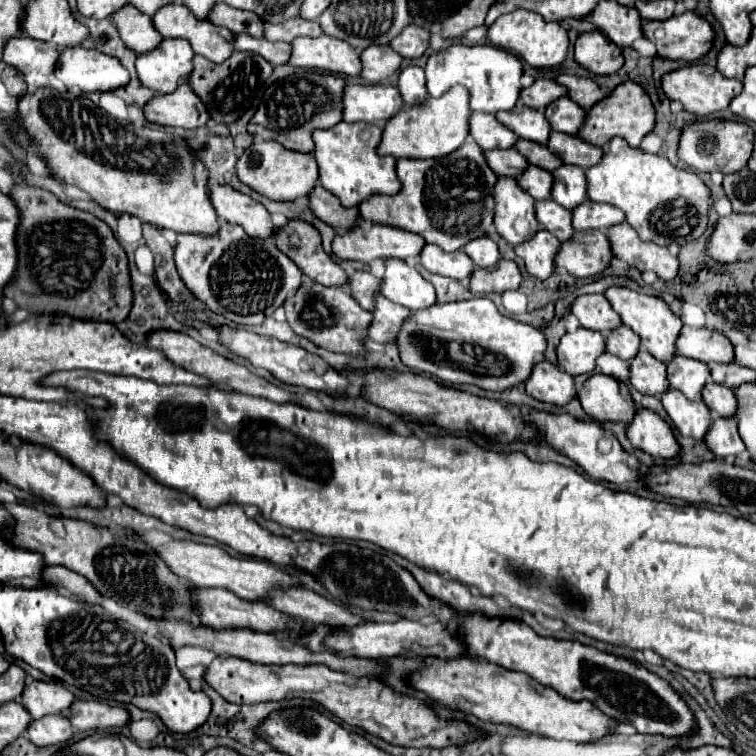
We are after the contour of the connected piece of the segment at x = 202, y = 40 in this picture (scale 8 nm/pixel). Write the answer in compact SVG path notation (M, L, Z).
M173 2L157 10L153 24L165 38L189 40L197 54L215 64L223 64L233 54L235 34L227 28L215 26L209 20L197 20L193 12L181 2Z

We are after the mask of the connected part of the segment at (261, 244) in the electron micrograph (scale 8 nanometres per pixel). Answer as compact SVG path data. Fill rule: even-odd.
M225 222L217 236L179 234L175 264L185 286L205 306L239 326L261 324L301 286L301 270L277 250L273 240L251 238L241 226Z

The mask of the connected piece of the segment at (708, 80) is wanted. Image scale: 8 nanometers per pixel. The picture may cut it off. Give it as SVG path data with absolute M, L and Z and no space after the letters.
M691 64L663 76L663 92L667 94L667 98L681 102L685 110L695 114L697 118L709 118L713 112L721 112L729 108L731 100L739 96L741 90L743 90L741 80L729 80L721 76L721 72L715 66L707 66L707 64Z

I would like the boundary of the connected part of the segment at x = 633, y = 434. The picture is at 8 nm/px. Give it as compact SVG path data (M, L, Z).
M645 408L635 412L633 422L627 426L627 436L635 448L641 448L653 458L671 460L681 456L681 446L671 426L655 412L649 412Z

